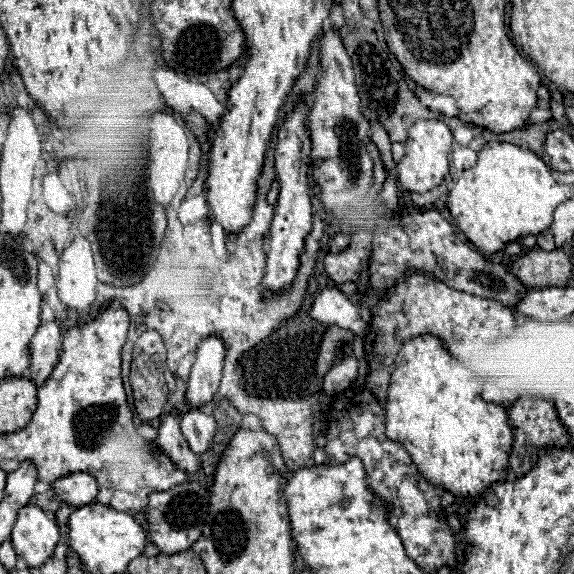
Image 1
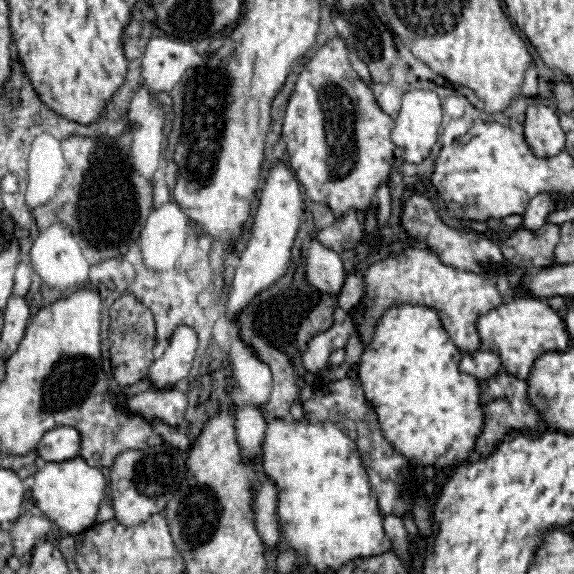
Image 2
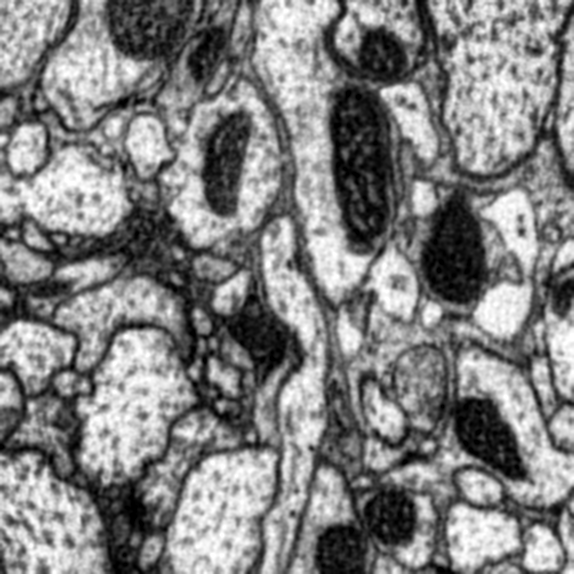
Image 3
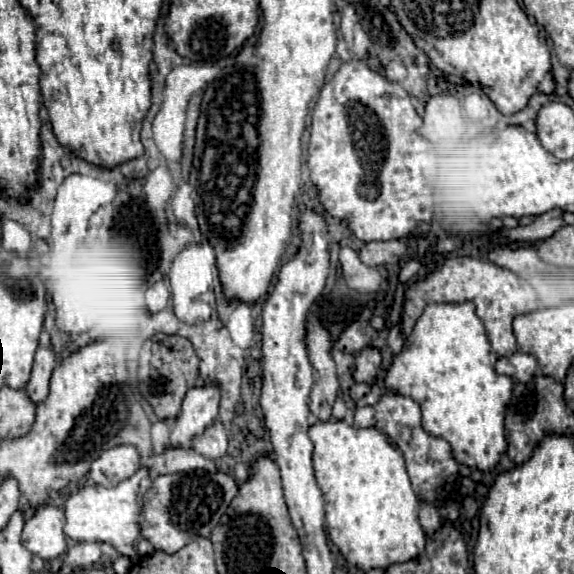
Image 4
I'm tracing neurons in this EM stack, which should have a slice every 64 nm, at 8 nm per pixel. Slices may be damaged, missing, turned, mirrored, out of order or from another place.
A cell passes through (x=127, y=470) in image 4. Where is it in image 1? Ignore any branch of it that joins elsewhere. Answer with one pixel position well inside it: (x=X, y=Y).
(x=79, y=489)

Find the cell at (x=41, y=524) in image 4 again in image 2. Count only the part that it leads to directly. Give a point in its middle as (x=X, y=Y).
(x=2, y=500)

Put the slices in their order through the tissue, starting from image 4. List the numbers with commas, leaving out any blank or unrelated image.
4, 3, 2, 1

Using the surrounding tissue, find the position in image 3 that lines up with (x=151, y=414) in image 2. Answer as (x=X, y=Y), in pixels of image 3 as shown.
(x=396, y=454)

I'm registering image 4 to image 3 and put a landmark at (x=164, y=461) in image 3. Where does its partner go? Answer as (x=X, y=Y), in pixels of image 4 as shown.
(x=424, y=443)

